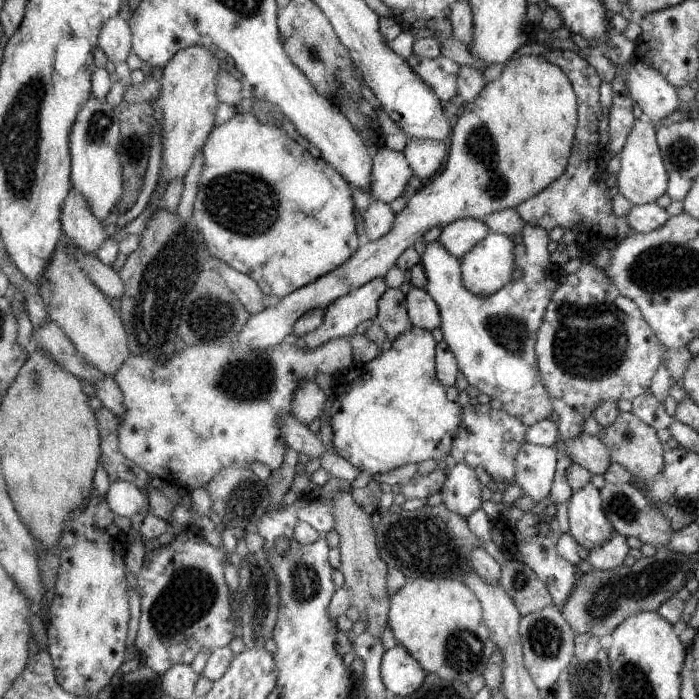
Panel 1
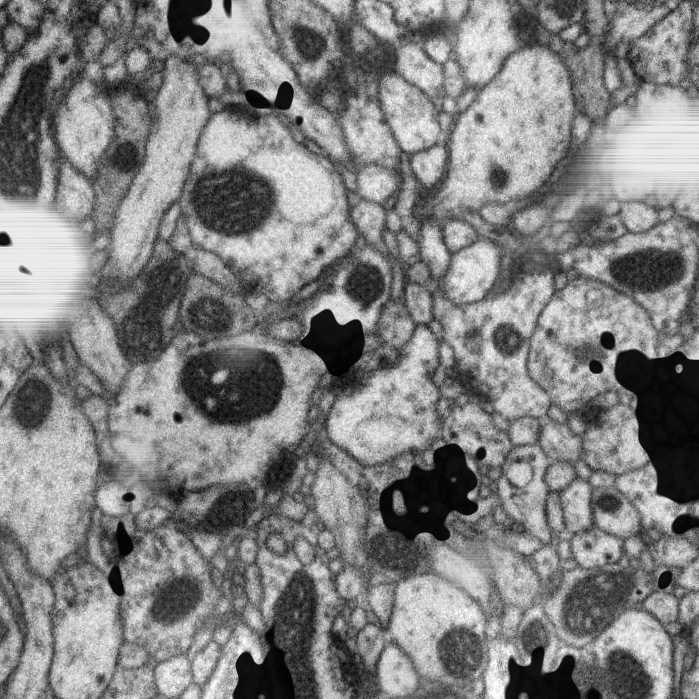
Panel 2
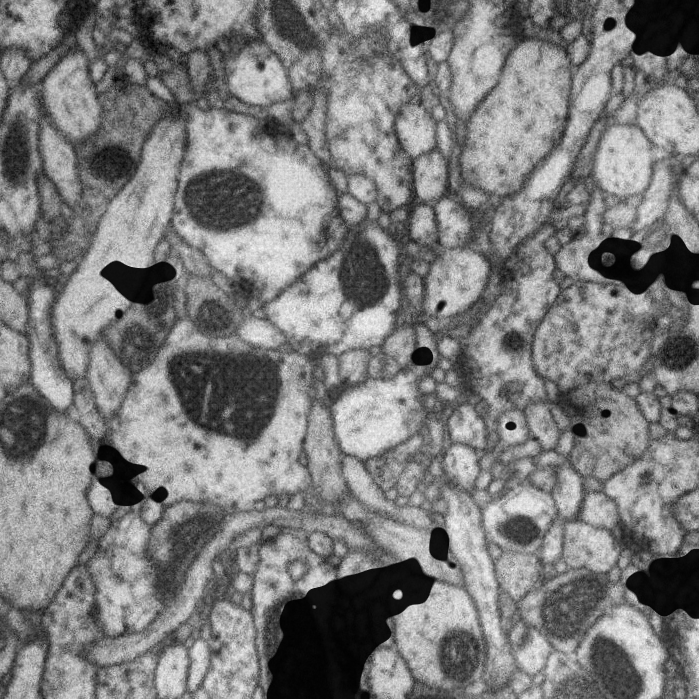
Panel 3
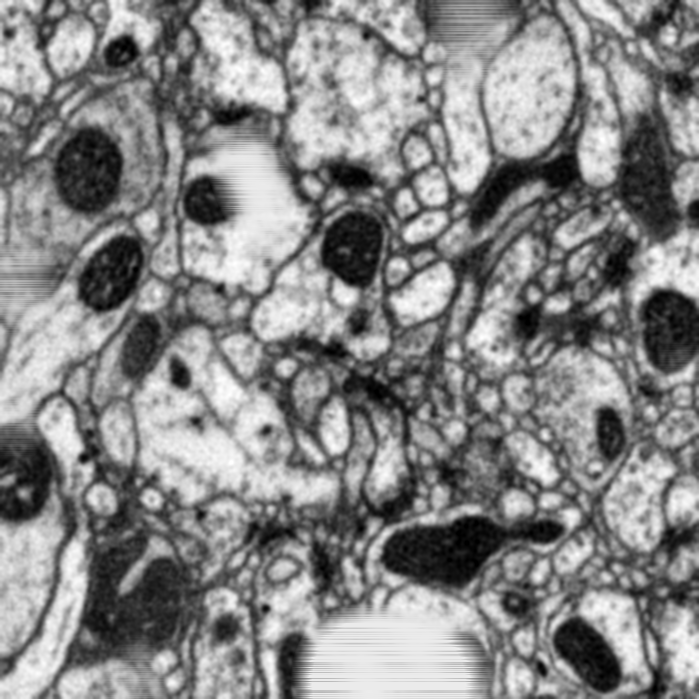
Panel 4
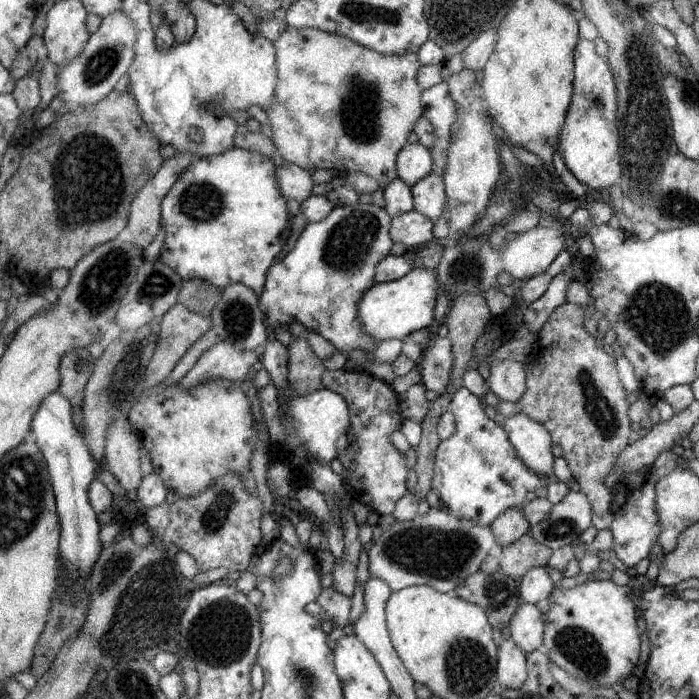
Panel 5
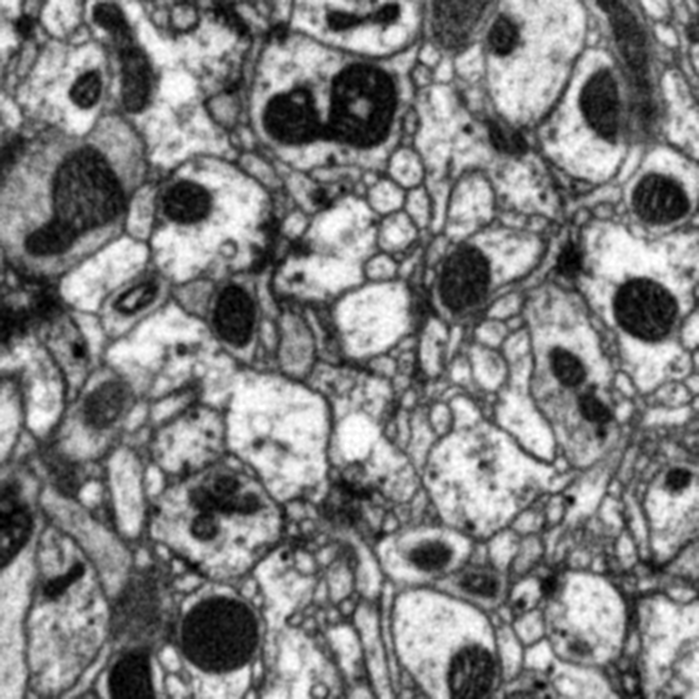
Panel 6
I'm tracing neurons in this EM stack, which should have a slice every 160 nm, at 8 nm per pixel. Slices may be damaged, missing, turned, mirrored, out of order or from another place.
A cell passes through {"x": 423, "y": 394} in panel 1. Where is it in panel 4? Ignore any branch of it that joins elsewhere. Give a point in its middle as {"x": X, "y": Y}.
{"x": 333, "y": 430}

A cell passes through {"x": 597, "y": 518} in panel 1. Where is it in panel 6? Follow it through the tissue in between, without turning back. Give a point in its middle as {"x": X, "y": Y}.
{"x": 515, "y": 410}

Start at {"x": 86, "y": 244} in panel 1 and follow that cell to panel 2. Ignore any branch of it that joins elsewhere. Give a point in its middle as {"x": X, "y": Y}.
{"x": 76, "y": 201}

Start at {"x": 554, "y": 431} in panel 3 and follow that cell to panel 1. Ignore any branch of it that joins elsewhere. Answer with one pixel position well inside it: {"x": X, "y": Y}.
{"x": 588, "y": 451}

